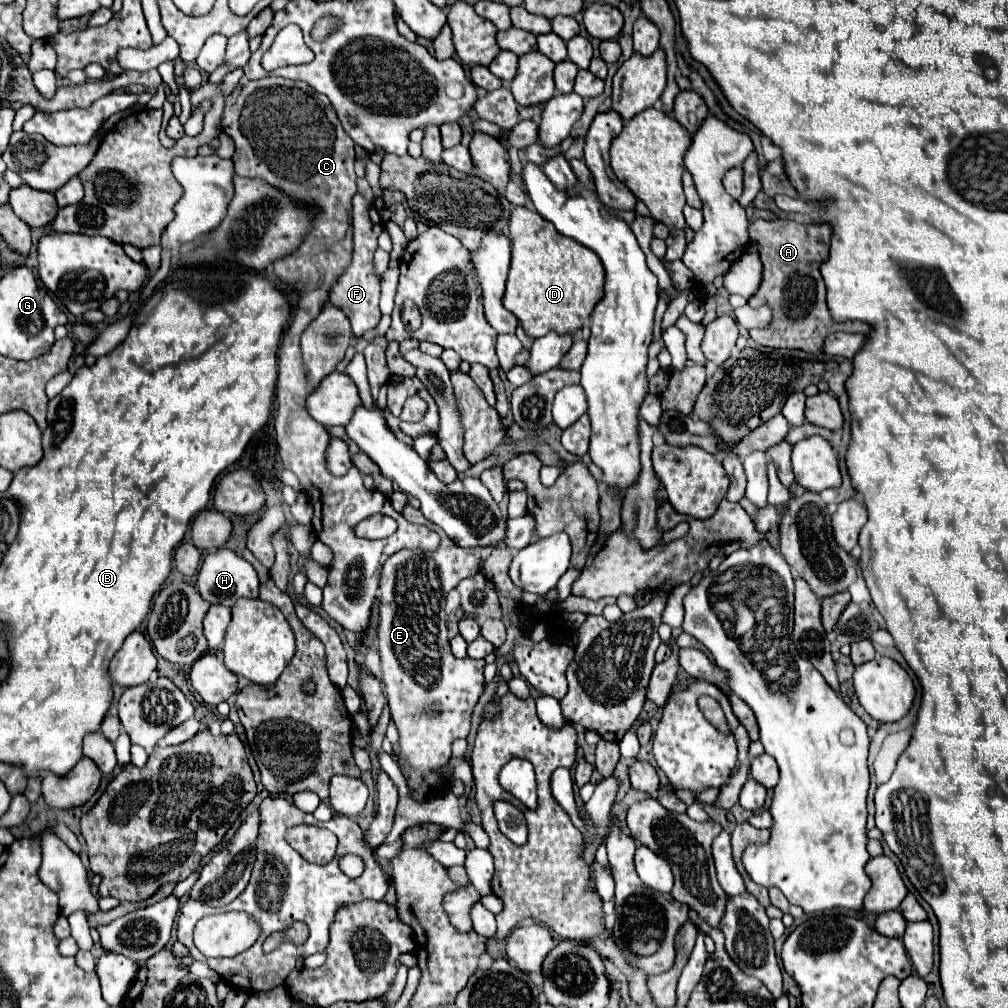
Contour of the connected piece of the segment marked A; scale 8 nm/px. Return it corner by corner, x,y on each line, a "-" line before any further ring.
757,219
749,225
749,237
759,247
763,261
763,281
759,291
749,299
749,305
769,305
773,311
773,321
769,329
749,329
749,337
771,349
801,349
805,353
821,353
827,335
837,331
849,333
869,333
869,325
861,321
837,323
831,319
825,303
825,285
819,273
819,261
829,255
829,225
801,225
797,221

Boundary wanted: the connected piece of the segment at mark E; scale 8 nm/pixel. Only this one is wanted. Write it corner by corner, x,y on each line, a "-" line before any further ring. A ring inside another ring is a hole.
409,503
403,509
403,517
427,525
441,537
441,545
435,553
393,553
383,565
379,583
379,653
391,717
399,731
401,755
397,757
397,763
407,779
409,791
415,793
425,779
437,779
437,783
441,783
441,777
435,777
433,773
449,761
453,741
469,735
473,709
485,689
485,661
469,657
455,659
449,649
445,623
447,593
461,579
481,571
483,549
463,549
455,545
441,533
441,529
437,529
437,525
425,521
423,513
-
429,707
435,707
435,711
427,713

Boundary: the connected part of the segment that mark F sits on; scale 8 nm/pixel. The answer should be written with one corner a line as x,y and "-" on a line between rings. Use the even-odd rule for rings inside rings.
359,193
353,197
353,257
349,267
339,275
339,279
331,285
329,289
329,299
349,317
353,335
361,337
365,331
375,329
381,319
379,311
379,297
381,297
381,287
379,287
379,277
373,273
373,253
377,249
377,235
383,231
381,217
373,203
365,201

